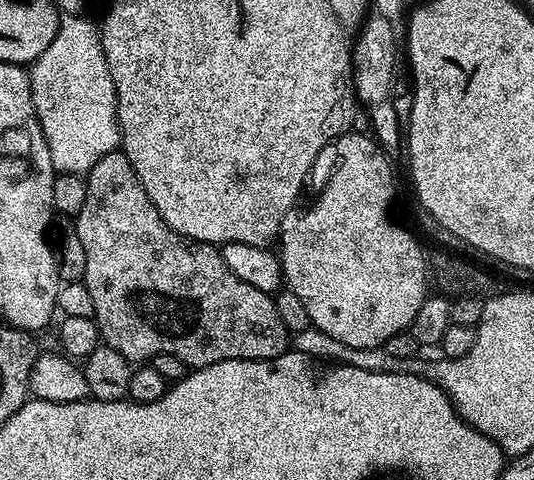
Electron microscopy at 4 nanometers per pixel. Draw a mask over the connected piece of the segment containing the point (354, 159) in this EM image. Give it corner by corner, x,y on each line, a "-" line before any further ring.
347,132
337,139
333,150
335,149
334,154
338,157
338,163
335,164
334,171
331,172
330,179
326,182
326,187
319,192
318,199
303,214
292,212
282,221
280,261
285,285
292,292
296,292
296,296
300,296
300,300
304,303
304,309
310,317
310,325
313,329
328,332
328,336
340,340
340,344
348,344
348,348
372,350
385,347
386,341
392,336
396,336
402,330
410,329
416,312
420,312
420,304
428,296
428,290
426,290
426,282
428,286
428,262
424,254
422,258
422,250
418,247
417,240
404,227
397,226
390,219
390,205
394,202
394,170
390,167
391,159
369,133
366,133
367,135
354,133

